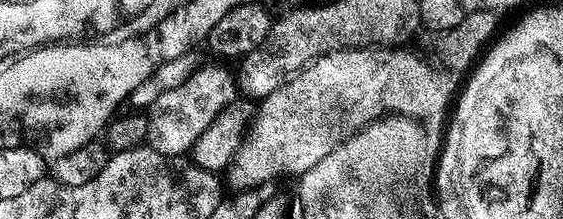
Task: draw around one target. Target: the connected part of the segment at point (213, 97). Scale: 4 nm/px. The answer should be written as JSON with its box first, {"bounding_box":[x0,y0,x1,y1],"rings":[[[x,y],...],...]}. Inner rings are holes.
{"bounding_box":[148,64,239,157],"rings":[[[228,64],[205,65],[197,67],[194,72],[184,80],[179,87],[166,91],[155,103],[149,106],[148,144],[155,151],[168,157],[179,157],[188,154],[193,144],[205,131],[215,123],[215,117],[232,101],[238,100],[239,81],[228,69]]]}

